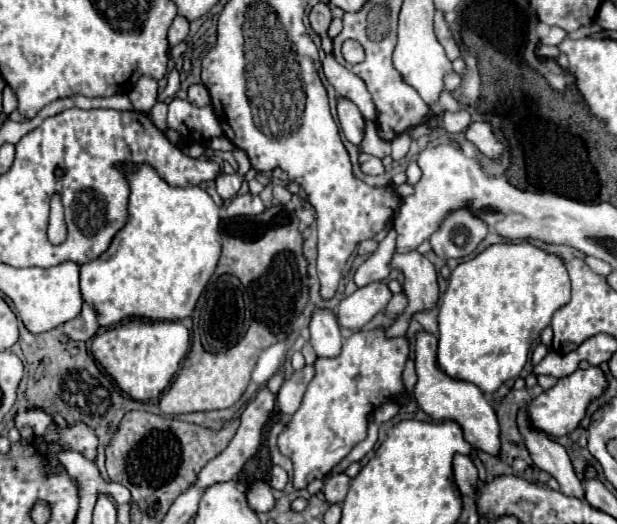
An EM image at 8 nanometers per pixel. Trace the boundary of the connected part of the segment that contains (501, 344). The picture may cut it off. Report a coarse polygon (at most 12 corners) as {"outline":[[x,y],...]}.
{"outline":[[496,243],[450,273],[438,365],[492,395],[570,299],[566,263]]}

